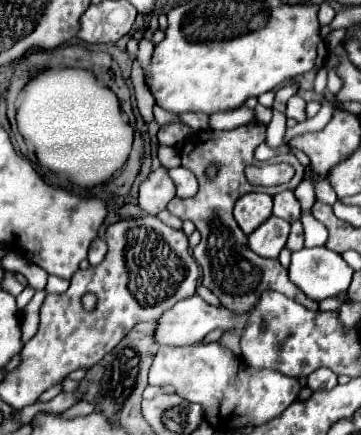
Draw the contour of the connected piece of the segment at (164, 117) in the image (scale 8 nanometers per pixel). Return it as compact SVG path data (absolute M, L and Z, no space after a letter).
M156 104L153 107L153 114L154 114L156 122L159 124L160 127L162 125L165 125L166 123L170 123L174 121L181 122L178 115L173 114L169 111L166 111L160 108L159 106L157 106Z

